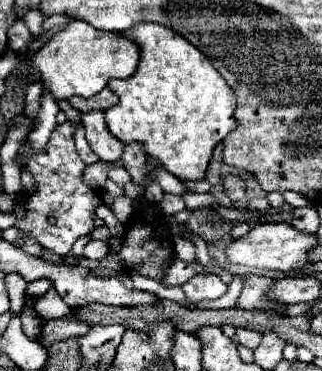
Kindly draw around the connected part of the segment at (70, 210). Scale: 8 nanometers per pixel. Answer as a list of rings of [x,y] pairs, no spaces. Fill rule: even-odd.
[[[66,121],[58,125],[42,151],[32,151],[24,141],[18,149],[18,155],[22,155],[24,169],[34,177],[34,189],[22,201],[24,217],[16,223],[16,227],[38,239],[44,249],[50,249],[58,255],[70,253],[74,241],[82,235],[88,235],[96,227],[96,207],[102,203],[100,191],[94,191],[82,181],[86,165],[74,147],[74,123]],[[50,217],[56,219],[54,225],[48,223]]]

